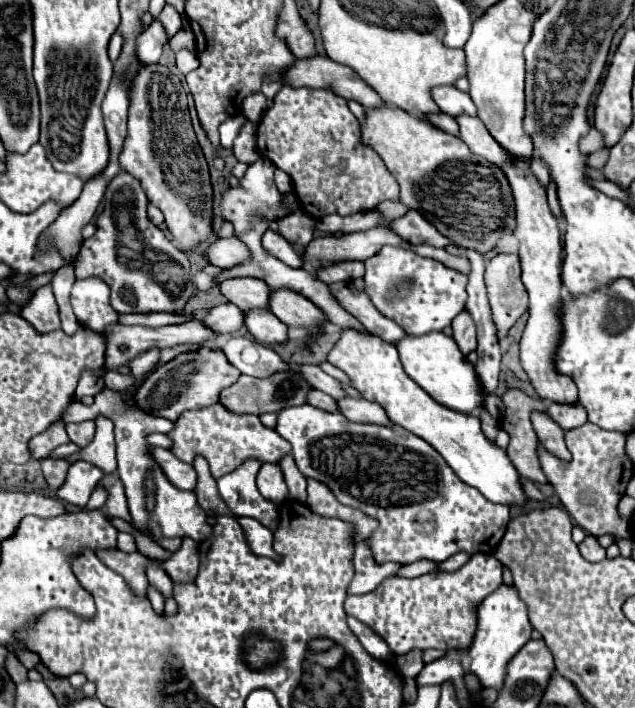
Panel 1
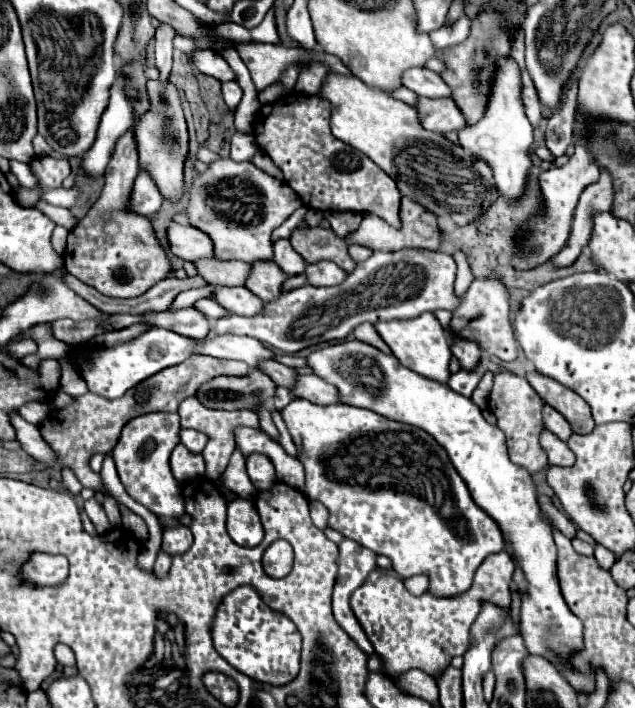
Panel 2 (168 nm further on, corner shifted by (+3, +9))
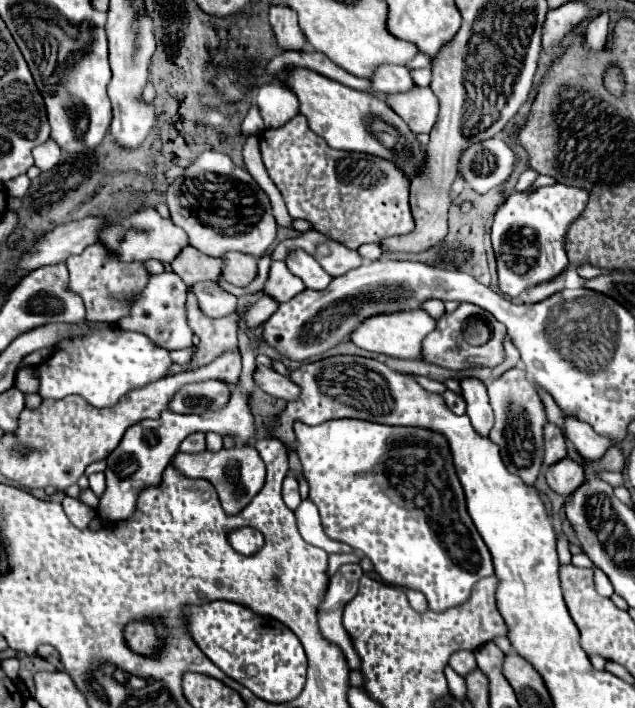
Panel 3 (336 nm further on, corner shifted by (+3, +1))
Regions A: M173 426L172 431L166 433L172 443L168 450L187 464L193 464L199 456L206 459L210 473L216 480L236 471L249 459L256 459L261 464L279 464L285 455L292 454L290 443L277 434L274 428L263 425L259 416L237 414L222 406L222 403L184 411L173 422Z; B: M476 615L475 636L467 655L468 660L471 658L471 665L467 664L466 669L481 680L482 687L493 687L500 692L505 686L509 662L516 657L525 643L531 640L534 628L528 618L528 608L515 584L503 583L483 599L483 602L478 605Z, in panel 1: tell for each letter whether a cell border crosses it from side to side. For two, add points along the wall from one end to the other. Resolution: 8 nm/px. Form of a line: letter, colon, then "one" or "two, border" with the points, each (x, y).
A: one
B: one

